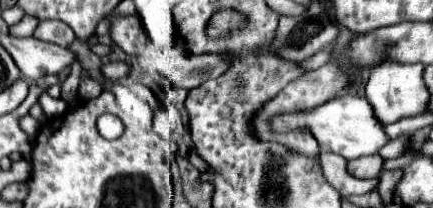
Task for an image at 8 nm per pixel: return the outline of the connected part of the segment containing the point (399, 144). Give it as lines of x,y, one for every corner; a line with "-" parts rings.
403,134
397,139
392,140
385,146
383,146
379,151
379,155
381,155
384,160
398,158
403,154
403,151
407,146
408,142
408,134

